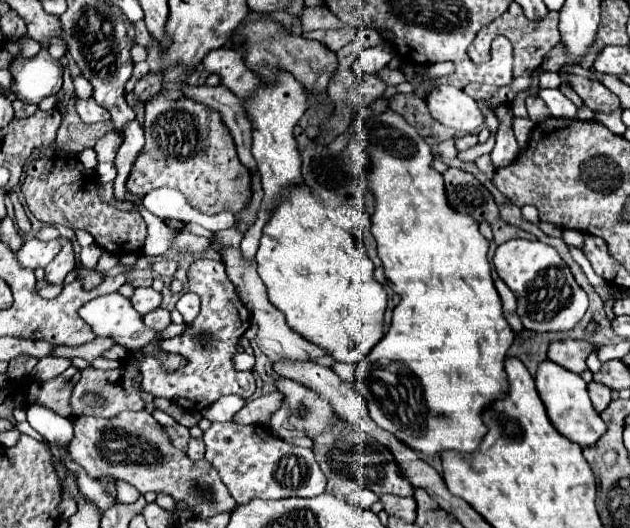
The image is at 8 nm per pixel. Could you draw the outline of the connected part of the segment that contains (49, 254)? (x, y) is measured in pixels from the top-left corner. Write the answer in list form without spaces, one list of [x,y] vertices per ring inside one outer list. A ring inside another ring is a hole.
[[[31,239],[31,241],[25,241],[25,245],[17,251],[17,259],[21,261],[23,267],[37,269],[37,267],[47,267],[59,251],[61,251],[61,243],[57,239],[49,243]]]

